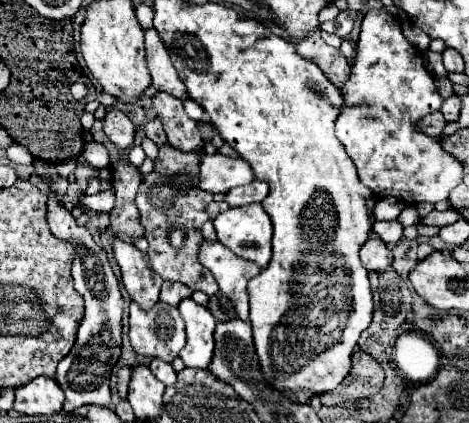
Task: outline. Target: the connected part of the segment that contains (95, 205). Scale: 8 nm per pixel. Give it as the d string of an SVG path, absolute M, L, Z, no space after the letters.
M103 190L93 196L83 196L81 204L83 204L83 208L93 210L93 212L109 212L115 204L115 194L111 190Z

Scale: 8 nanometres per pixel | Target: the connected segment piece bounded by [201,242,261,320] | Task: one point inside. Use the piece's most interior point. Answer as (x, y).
(232, 273)

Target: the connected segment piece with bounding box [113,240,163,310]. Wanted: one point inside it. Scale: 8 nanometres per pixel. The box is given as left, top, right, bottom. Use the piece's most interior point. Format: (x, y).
(142, 284)

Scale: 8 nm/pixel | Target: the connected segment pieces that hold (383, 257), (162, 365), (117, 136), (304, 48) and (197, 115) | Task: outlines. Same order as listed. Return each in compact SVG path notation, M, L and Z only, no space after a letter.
M379 238L377 240L367 240L361 246L359 256L361 256L363 266L367 270L371 270L371 272L383 272L383 270L387 270L391 266L391 260L393 260L389 246L383 240L379 240Z
M155 358L155 360L151 360L149 368L151 368L153 376L159 378L165 386L173 386L173 384L175 384L175 370L171 368L171 364L167 364L167 362Z
M109 108L103 118L103 132L119 148L129 148L133 144L135 124L129 120L129 116L125 112L121 112L117 108Z
M315 32L315 34L311 34L309 38L301 40L301 42L297 44L297 52L299 52L303 58L313 60L337 88L341 88L343 82L347 80L349 70L351 70L349 60L341 54L339 48L329 46L329 44L321 38L319 32Z
M187 100L187 102L183 102L183 104L185 104L185 112L189 112L189 116L191 116L193 120L197 120L197 122L207 122L207 120L209 120L207 114L205 114L205 110L203 110L197 102Z

